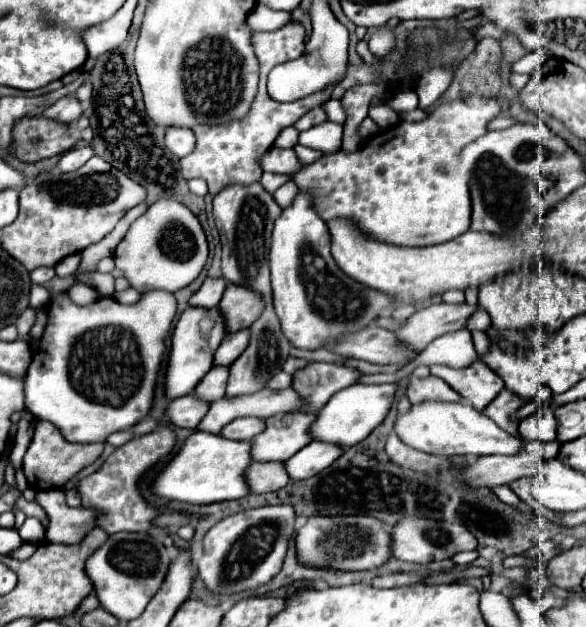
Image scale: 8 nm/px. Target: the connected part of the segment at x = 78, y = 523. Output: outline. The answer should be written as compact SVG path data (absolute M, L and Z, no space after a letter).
M61 489L35 491L35 501L47 511L51 523L47 527L47 541L73 545L95 529L95 511L85 507L69 507Z

